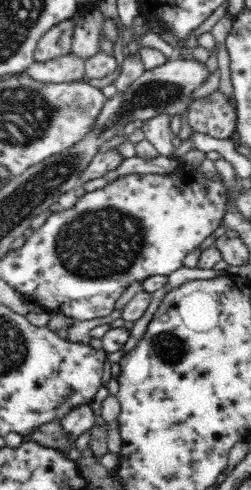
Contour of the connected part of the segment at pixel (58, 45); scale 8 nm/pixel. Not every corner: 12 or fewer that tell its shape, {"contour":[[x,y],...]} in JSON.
{"contour":[[69,19],[49,29],[35,49],[44,63],[72,53],[75,25]]}

